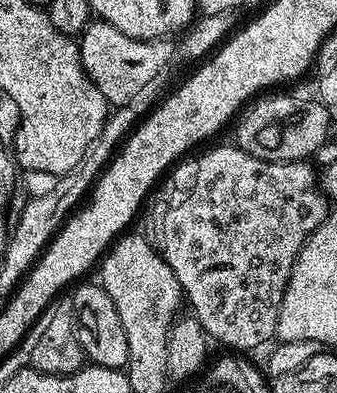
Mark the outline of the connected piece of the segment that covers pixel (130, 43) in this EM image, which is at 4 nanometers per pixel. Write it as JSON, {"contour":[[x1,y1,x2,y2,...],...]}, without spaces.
{"contour":[[93,19,90,20,87,28,79,34,79,48,81,50,81,62,91,79,91,83,95,83,95,87,99,87,99,91,103,91,103,95,108,99,110,106,116,107,126,105,128,101,135,99,135,95,139,95,139,91,143,91,143,87,147,87,149,80,155,79,155,75,166,72,165,64,170,64,173,61,175,45,169,39,156,41,131,39,131,35,123,35,123,31,119,31,119,27,111,27,111,23]]}

